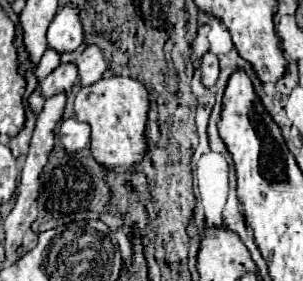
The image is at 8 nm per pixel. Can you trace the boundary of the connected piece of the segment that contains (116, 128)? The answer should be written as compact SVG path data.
M108 77L100 79L98 83L84 87L76 93L74 99L74 111L76 119L90 125L90 151L92 157L104 165L104 167L122 167L132 169L148 151L148 139L146 139L146 121L150 111L150 99L148 89L132 79L132 77Z

